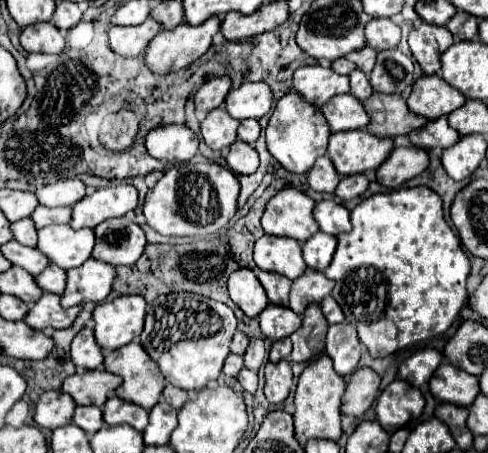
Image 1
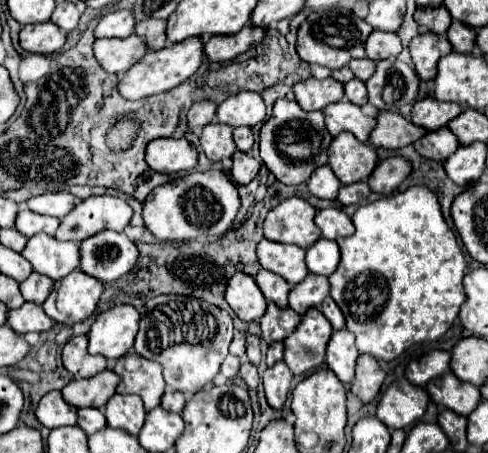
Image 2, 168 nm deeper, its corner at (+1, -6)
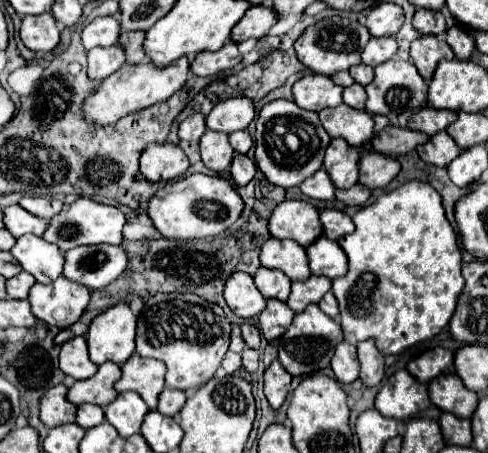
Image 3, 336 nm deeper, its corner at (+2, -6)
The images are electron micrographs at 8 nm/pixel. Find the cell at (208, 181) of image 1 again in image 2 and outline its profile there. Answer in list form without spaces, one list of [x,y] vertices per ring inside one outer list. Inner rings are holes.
[[[221,170],[193,172],[183,178],[173,180],[173,184],[163,184],[151,190],[143,204],[145,228],[161,242],[193,240],[197,236],[223,236],[237,212],[239,212],[239,192],[235,182]]]

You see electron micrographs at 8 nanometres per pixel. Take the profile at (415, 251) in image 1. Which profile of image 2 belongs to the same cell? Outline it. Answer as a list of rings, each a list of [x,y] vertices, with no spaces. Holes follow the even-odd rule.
[[[411,186],[405,192],[381,196],[375,202],[359,206],[353,214],[353,224],[355,234],[337,240],[341,262],[329,276],[329,282],[331,298],[341,308],[347,320],[347,330],[355,334],[359,352],[389,362],[417,342],[437,340],[443,336],[465,302],[463,276],[467,272],[467,264],[455,234],[443,220],[437,196],[427,186]]]

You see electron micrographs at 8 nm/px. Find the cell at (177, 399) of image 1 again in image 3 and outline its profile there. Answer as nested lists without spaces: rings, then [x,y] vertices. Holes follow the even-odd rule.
[[[164,388],[162,394],[158,396],[158,412],[164,416],[176,416],[186,402],[186,392],[174,390],[174,388]]]

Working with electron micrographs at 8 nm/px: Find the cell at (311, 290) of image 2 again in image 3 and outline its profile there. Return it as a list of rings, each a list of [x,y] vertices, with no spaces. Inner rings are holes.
[[[310,276],[304,282],[292,282],[292,292],[288,298],[288,306],[294,312],[302,312],[308,304],[318,304],[318,300],[330,290],[332,282],[324,276]]]

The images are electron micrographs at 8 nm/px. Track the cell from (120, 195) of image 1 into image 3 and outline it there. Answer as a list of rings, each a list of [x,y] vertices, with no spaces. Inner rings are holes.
[[[82,196],[50,220],[42,238],[56,244],[62,252],[82,246],[82,244],[120,244],[124,224],[126,224],[126,218],[124,218],[122,210],[108,206],[108,204],[98,204],[98,202]]]

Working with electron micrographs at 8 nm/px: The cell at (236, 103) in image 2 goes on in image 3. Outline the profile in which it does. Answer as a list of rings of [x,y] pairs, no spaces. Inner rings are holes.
[[[238,96],[216,104],[212,112],[206,116],[206,126],[208,130],[214,130],[214,132],[232,134],[236,130],[246,130],[252,120],[254,120],[252,100]]]

